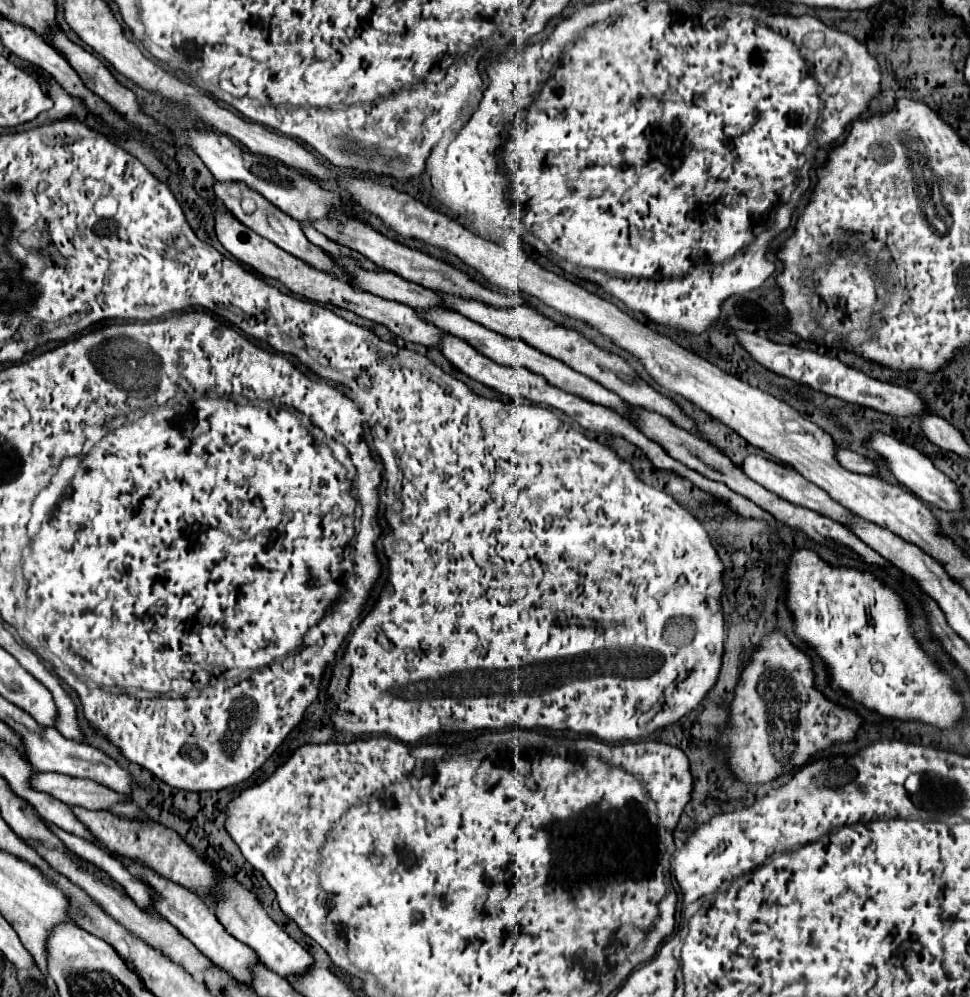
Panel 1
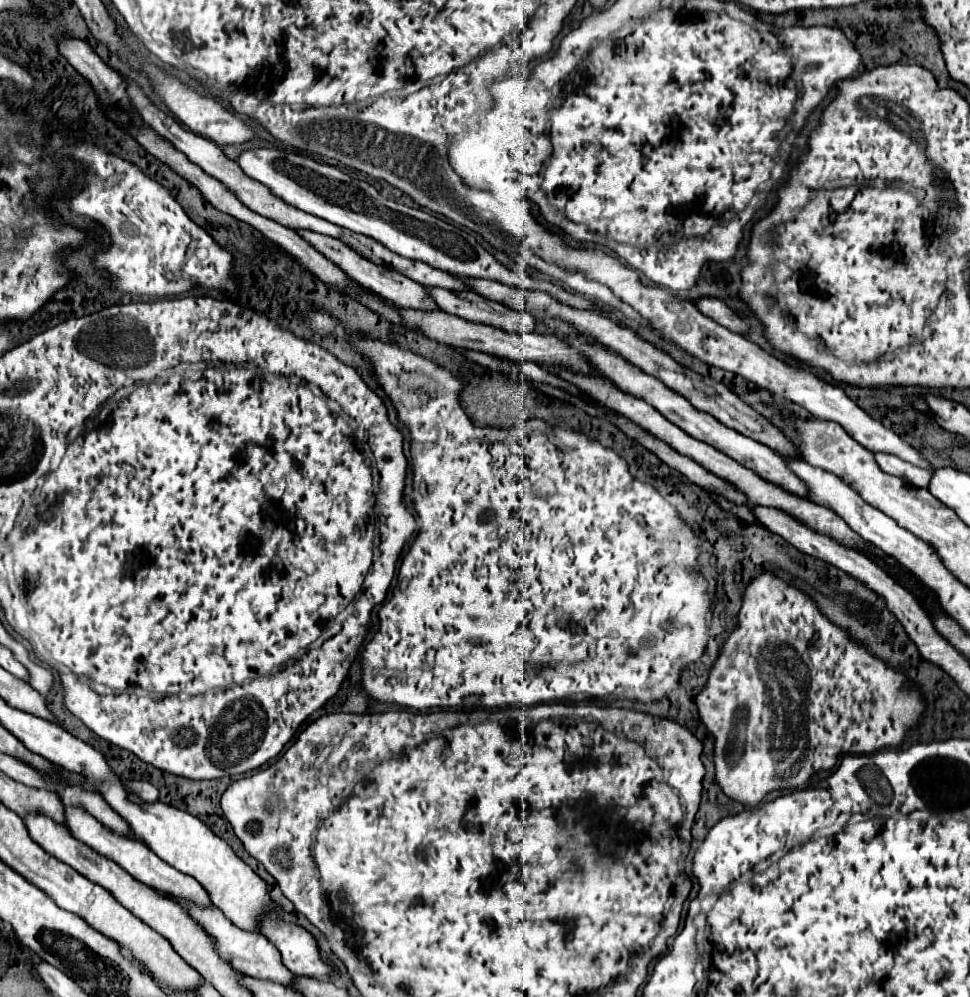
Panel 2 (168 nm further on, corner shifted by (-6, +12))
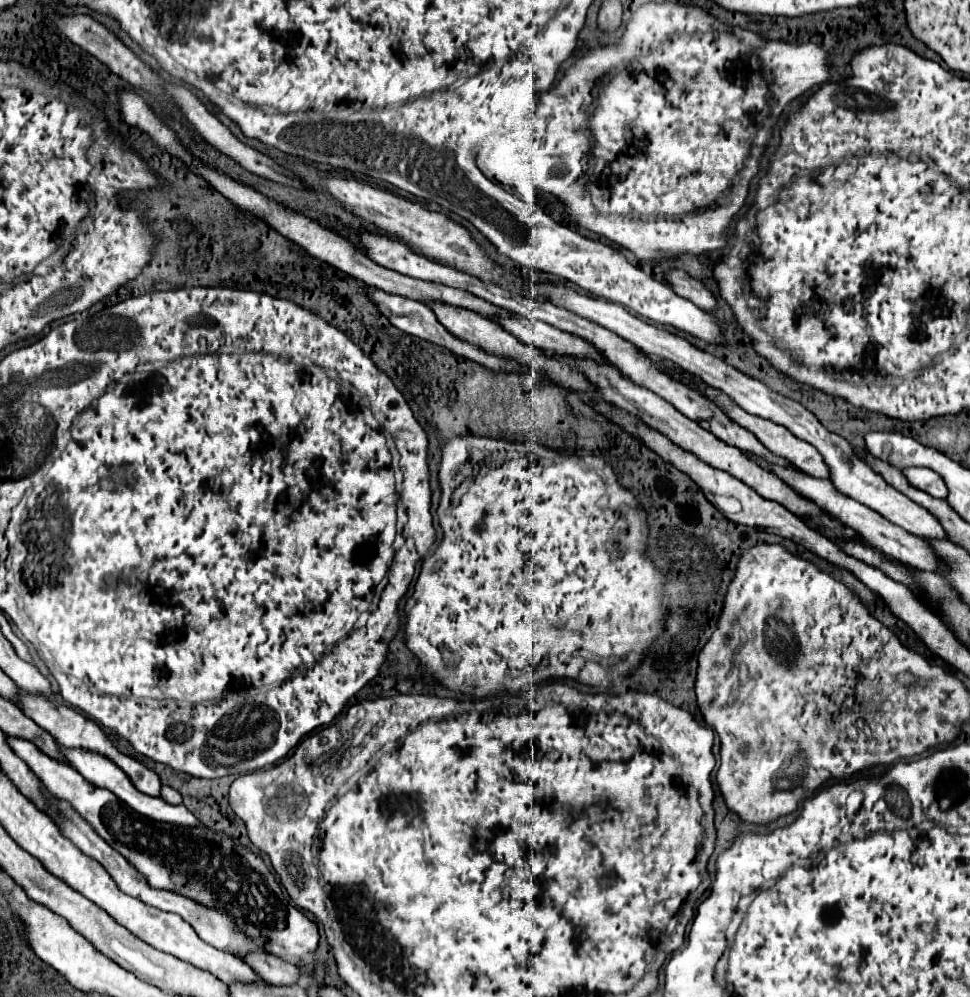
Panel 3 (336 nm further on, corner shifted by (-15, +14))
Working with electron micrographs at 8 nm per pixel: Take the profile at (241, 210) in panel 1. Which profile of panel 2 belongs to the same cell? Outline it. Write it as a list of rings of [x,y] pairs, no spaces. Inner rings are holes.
[[[298,231],[298,235],[302,235],[302,239],[306,239],[306,241],[310,241],[316,251],[322,251],[322,255],[326,255],[326,257],[328,257],[330,261],[334,261],[338,267],[342,267],[342,271],[346,271],[356,283],[360,283],[362,287],[372,289],[374,293],[378,293],[380,297],[388,299],[390,303],[396,303],[398,307],[404,307],[404,309],[438,311],[438,305],[436,305],[436,301],[428,295],[426,287],[422,287],[420,283],[408,279],[406,275],[402,275],[402,273],[398,273],[398,271],[394,271],[394,269],[388,269],[388,267],[370,263],[368,259],[362,259],[360,255],[354,255],[354,251],[350,251],[350,247],[346,247],[342,241],[332,239],[332,237],[328,237],[328,235],[318,235],[318,233],[312,233],[312,231]]]

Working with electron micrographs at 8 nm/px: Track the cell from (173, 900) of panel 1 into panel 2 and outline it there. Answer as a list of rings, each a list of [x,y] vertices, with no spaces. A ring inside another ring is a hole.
[[[66,807],[66,819],[68,819],[72,835],[78,841],[86,843],[88,847],[98,851],[100,855],[106,855],[108,859],[114,859],[134,879],[138,879],[138,881],[142,881],[146,885],[152,885],[158,891],[166,891],[166,893],[172,893],[176,897],[184,897],[184,899],[196,901],[198,905],[204,905],[204,907],[210,905],[210,895],[206,893],[206,889],[194,877],[190,877],[186,873],[180,873],[174,867],[170,867],[166,861],[158,859],[158,855],[154,855],[154,851],[150,851],[144,843],[132,841],[132,839],[126,839],[126,837],[118,837],[118,835],[106,831],[106,827],[102,827],[98,821],[94,821],[92,815],[86,815],[86,811],[82,811],[80,807],[72,807],[72,809]]]

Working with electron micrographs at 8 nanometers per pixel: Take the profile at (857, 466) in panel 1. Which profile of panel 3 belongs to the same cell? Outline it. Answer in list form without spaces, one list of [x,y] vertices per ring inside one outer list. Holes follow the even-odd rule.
[[[907,467],[907,469],[903,469],[903,475],[917,489],[921,489],[933,497],[939,497],[939,499],[947,497],[945,481],[935,471],[927,469],[927,467]]]

